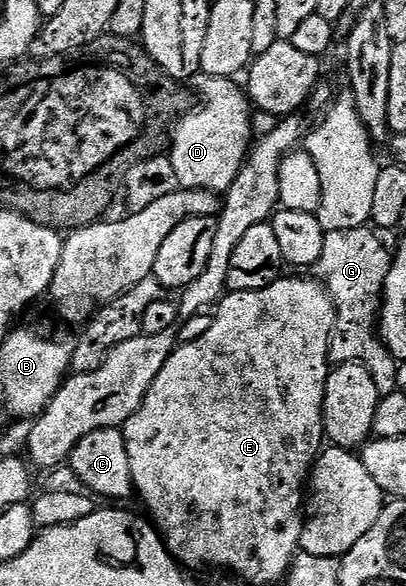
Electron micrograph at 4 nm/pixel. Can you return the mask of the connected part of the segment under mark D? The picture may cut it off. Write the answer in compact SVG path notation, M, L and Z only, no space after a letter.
M201 75L195 83L199 92L202 94L203 106L193 114L187 113L175 125L176 130L172 132L168 157L177 173L178 182L181 189L204 189L215 194L224 194L230 188L232 182L238 176L239 170L245 164L245 159L249 153L253 133L254 110L251 105L249 95L245 89L231 77L216 77Z

